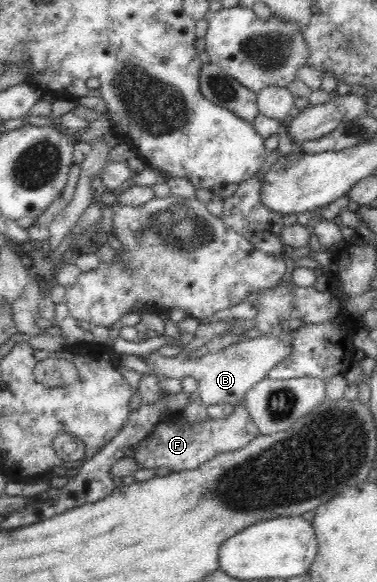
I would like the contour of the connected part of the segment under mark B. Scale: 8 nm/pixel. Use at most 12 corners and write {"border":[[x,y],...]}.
{"border":[[286,335],[201,356],[142,358],[161,377],[194,377],[200,402],[236,406],[293,351]]}

